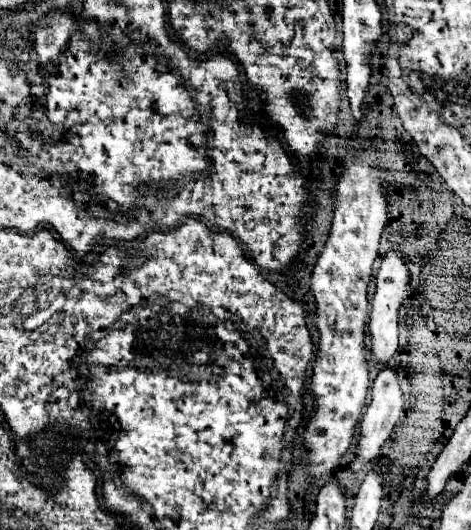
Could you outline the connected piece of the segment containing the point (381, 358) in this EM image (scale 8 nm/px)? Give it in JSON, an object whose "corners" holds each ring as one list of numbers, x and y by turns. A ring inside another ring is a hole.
{"corners":[[398,245,392,247,392,251,386,253,382,259,380,271,376,275,376,295,372,299,372,311,370,311,370,323,368,323,368,333,372,339,372,355,378,363,388,363,390,357,398,349,398,311,408,299,410,293,410,271,408,271,408,261,400,253]]}

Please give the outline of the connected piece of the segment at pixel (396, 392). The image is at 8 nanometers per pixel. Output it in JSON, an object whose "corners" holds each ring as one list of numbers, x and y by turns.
{"corners":[[384,367,378,377,374,379,372,385,372,401,360,421,360,435,358,435,358,443,356,443,356,461,352,463,354,471,364,469,370,461,374,461,380,455,380,447,384,445,384,441,392,435,392,429,396,427,398,419,404,415,404,393,400,389,400,379,398,379,398,371,392,367]]}

